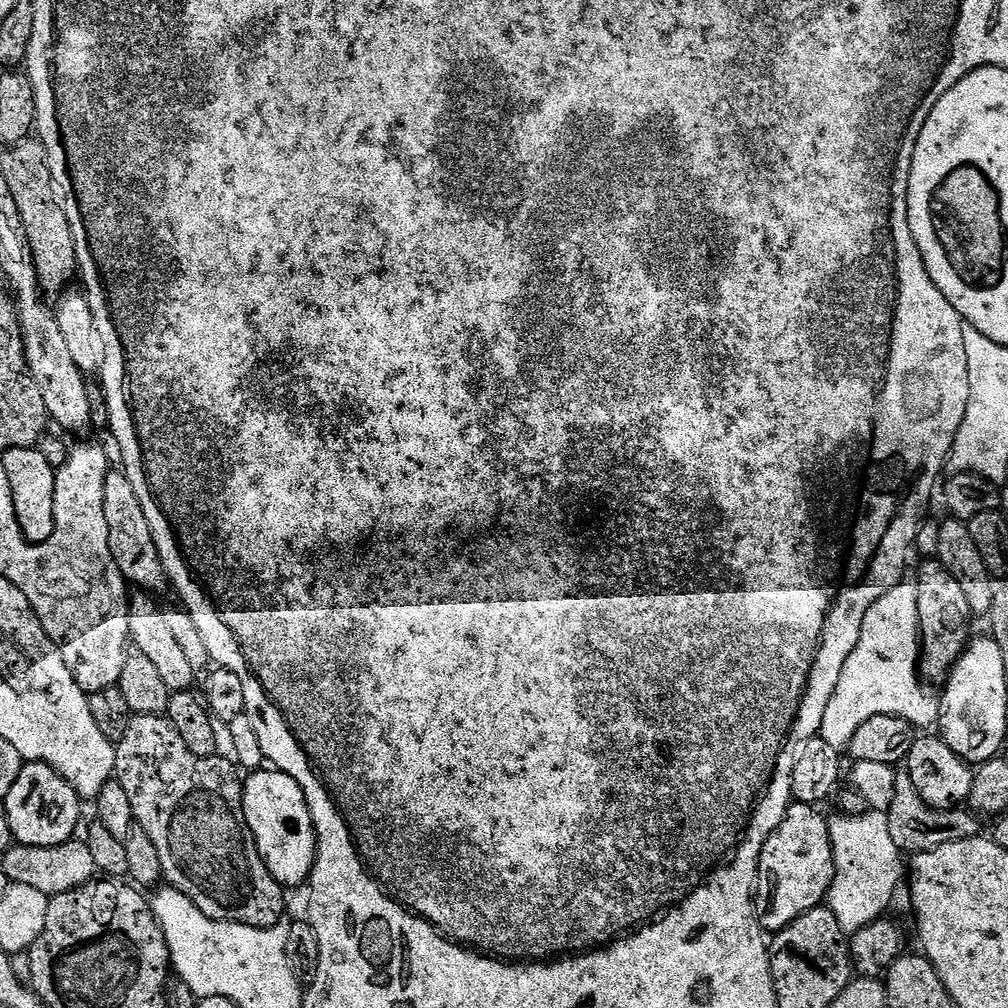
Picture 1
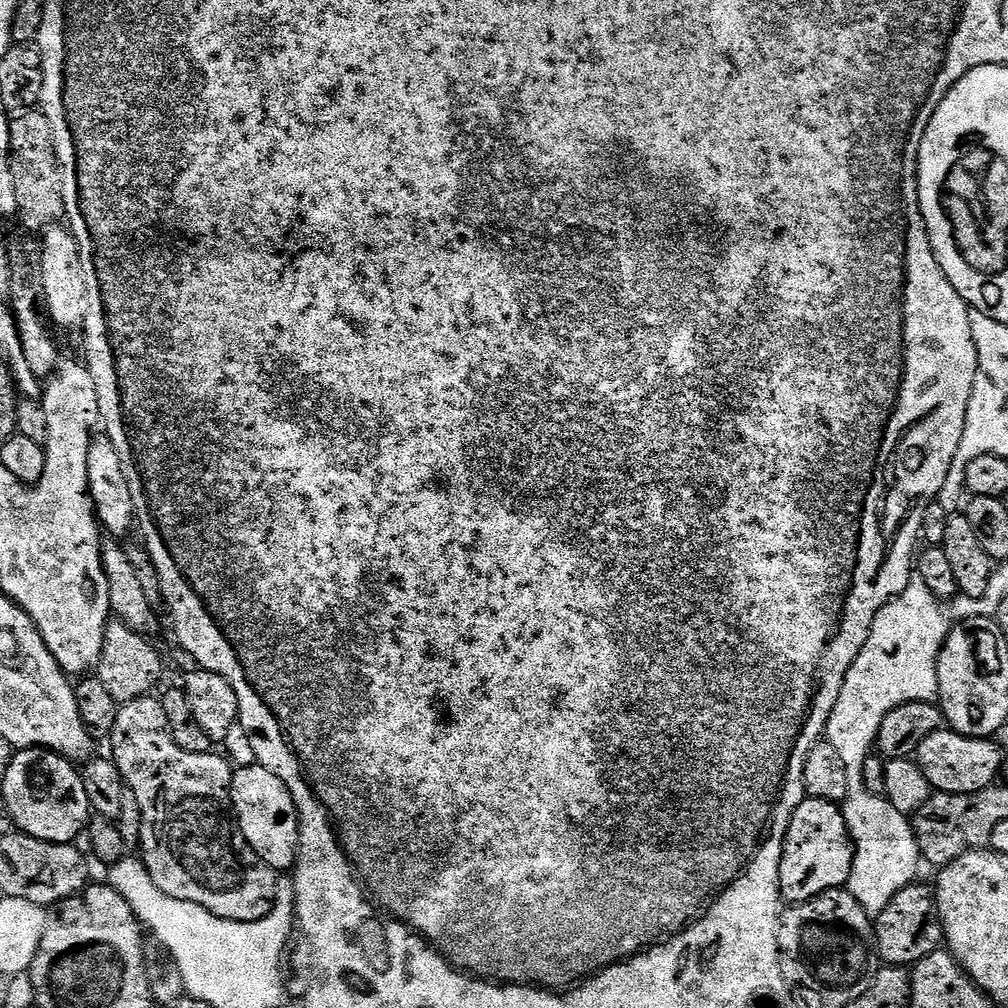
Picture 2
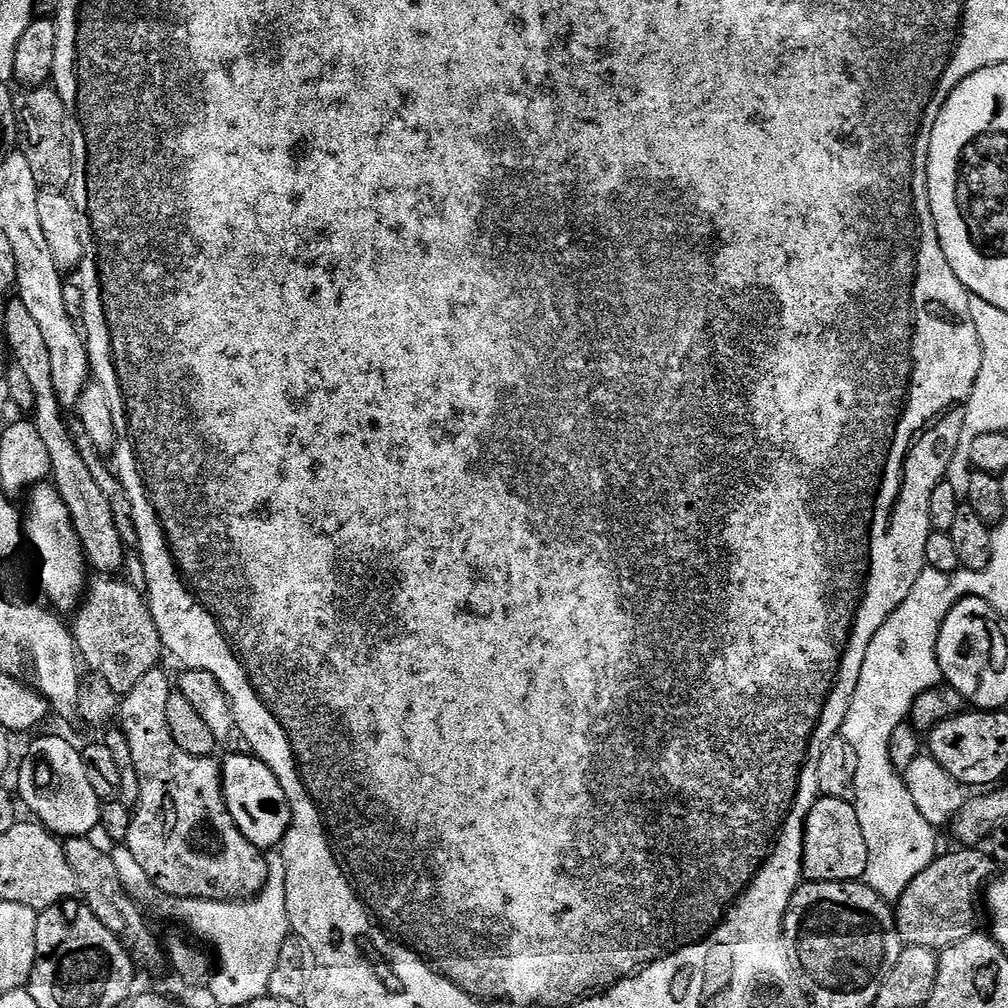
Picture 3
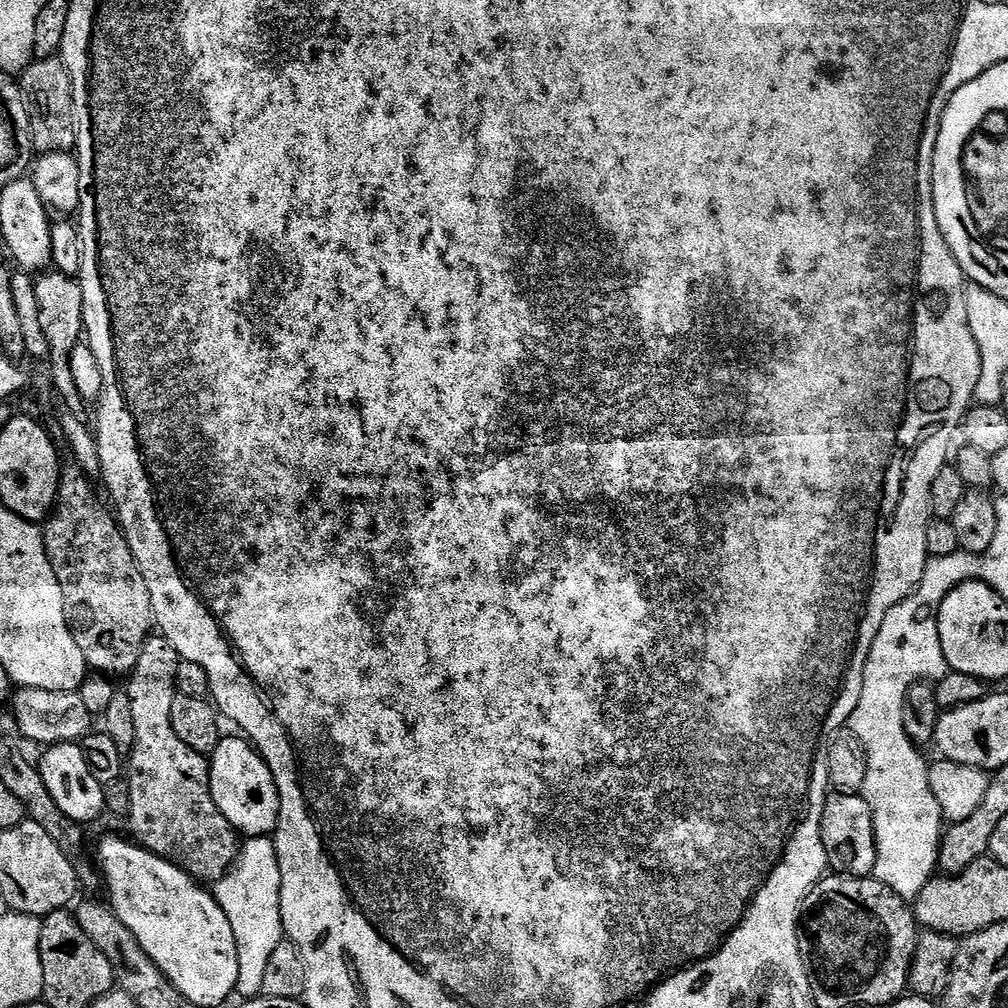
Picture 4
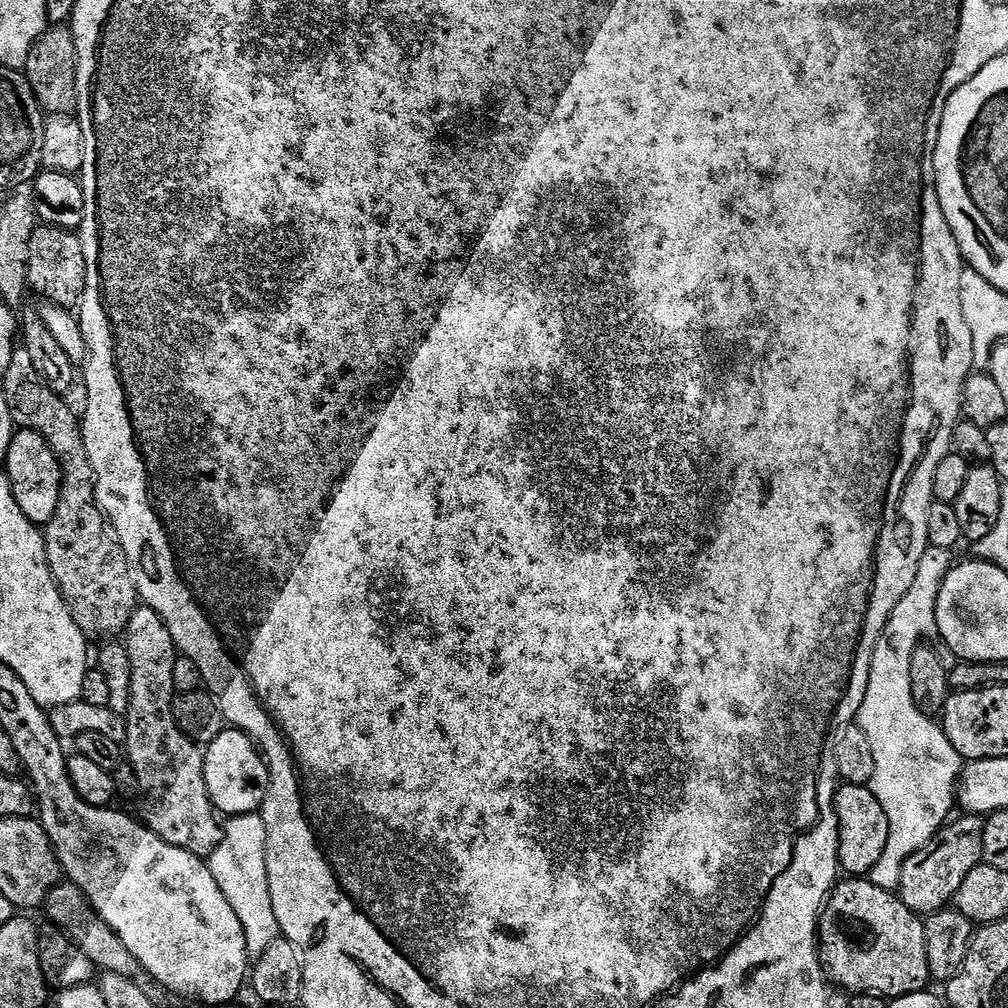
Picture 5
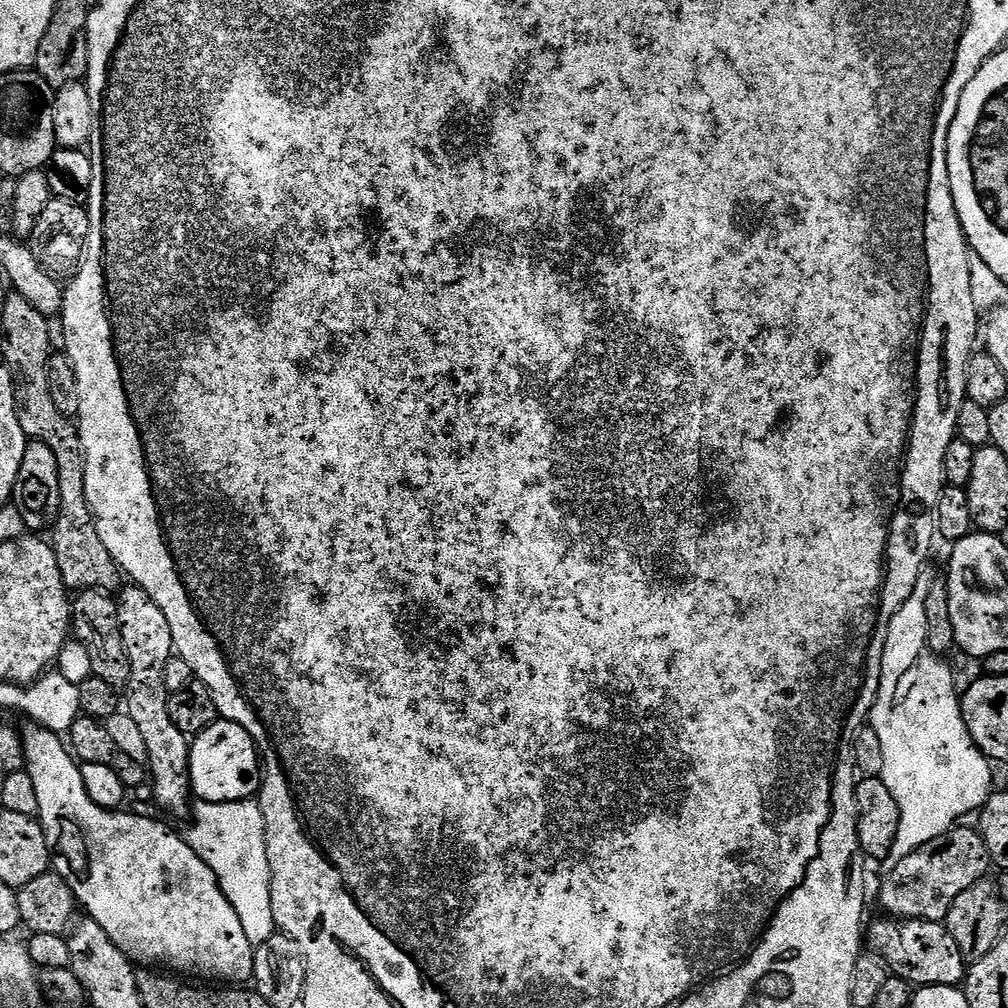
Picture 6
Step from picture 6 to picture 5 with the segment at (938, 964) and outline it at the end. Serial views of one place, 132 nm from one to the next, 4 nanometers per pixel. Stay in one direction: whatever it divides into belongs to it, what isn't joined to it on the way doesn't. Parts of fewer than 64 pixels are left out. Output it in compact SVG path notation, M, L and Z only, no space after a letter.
M844 878L839 881L832 895L826 902L826 907L821 915L818 925L818 947L820 949L820 963L824 965L824 971L831 983L837 989L848 994L875 994L885 998L895 998L898 996L909 996L915 992L925 991L932 980L932 971L928 965L928 950L926 948L926 930L924 920L917 913L910 911L906 905L900 901L896 892L887 892L872 884L868 878Z

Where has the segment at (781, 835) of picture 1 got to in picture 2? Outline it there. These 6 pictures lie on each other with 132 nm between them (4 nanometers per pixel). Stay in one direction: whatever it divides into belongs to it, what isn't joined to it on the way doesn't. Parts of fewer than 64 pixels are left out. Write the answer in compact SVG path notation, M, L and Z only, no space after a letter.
M817 798L804 800L794 811L783 846L780 898L785 905L801 904L826 890L847 885L856 849L839 803Z

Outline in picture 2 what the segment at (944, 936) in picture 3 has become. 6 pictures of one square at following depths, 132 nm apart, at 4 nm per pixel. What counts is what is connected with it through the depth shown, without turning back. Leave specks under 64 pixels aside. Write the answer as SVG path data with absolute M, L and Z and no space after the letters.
M921 882L906 885L875 917L876 950L881 961L888 966L911 966L926 954L934 954L945 943L944 927L936 912L936 898L931 887Z

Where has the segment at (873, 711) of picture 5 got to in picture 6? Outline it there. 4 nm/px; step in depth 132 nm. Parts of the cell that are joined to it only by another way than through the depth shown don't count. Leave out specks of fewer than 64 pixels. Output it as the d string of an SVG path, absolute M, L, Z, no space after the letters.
M921 574L916 580L910 598L894 614L888 624L885 640L885 652L882 654L880 689L872 704L870 727L878 734L878 742L882 742L882 770L879 779L884 781L886 790L894 794L894 802L898 802L898 834L894 838L894 846L887 855L889 861L895 862L906 858L914 850L926 846L926 842L934 842L942 834L957 827L963 816L975 813L984 807L988 797L994 791L992 785L992 768L987 756L972 740L970 730L966 730L964 715L960 709L961 693L956 692L956 680L952 675L954 668L947 659L942 658L942 666L938 663L934 668L920 668L918 672L904 672L904 646L906 650L912 644L927 642L926 615L923 603L926 602L927 591L930 590L930 579Z

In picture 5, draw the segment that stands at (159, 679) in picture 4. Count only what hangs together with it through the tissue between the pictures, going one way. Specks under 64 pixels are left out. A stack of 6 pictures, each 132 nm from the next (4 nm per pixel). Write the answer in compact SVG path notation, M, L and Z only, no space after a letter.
M137 607L126 629L130 658L130 706L126 723L126 760L140 783L139 819L158 838L190 854L207 858L218 850L224 824L210 798L204 777L204 753L174 722L172 703L178 695L174 686L174 662L178 649L166 622L153 608Z

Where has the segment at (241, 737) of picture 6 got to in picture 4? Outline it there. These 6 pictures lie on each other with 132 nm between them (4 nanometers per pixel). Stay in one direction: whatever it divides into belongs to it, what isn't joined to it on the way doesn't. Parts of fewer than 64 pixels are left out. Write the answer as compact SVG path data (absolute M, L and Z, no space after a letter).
M225 735L220 745L210 753L208 777L214 802L218 810L222 810L226 822L230 822L230 826L235 828L241 837L275 833L280 817L280 795L274 778L251 743L239 735L236 736Z

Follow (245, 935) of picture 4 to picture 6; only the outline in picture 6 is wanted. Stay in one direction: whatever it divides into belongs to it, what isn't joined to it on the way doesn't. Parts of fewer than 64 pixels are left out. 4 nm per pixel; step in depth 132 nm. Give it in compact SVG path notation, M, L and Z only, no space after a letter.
M255 799L226 802L225 804L197 803L191 809L192 829L186 832L188 845L214 870L222 894L234 906L242 931L253 946L265 944L277 935L274 906L272 905L272 879L270 862L266 858L266 834L259 803Z

